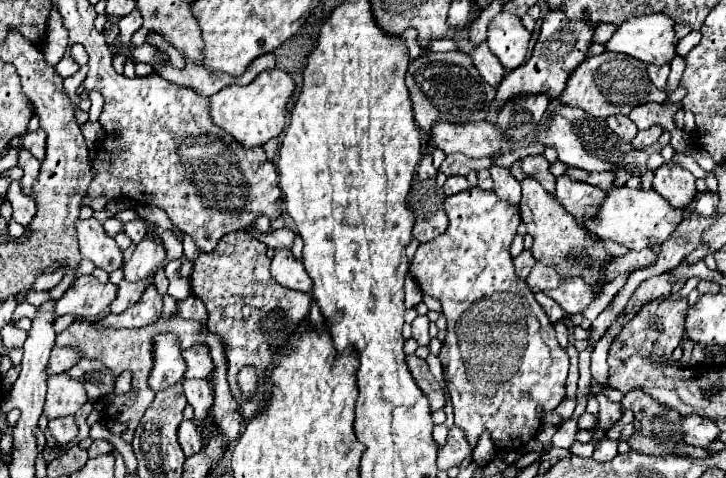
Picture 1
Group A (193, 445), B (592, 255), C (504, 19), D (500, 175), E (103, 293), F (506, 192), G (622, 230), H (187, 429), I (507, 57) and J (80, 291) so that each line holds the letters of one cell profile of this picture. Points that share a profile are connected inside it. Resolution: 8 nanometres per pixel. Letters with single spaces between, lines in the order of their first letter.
A H
B
C I
D F
E J
G

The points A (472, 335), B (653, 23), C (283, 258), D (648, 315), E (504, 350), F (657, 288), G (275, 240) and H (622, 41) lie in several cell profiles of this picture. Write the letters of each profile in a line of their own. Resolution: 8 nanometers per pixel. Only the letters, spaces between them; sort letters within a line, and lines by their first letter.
A E
B H
C
D
F
G

